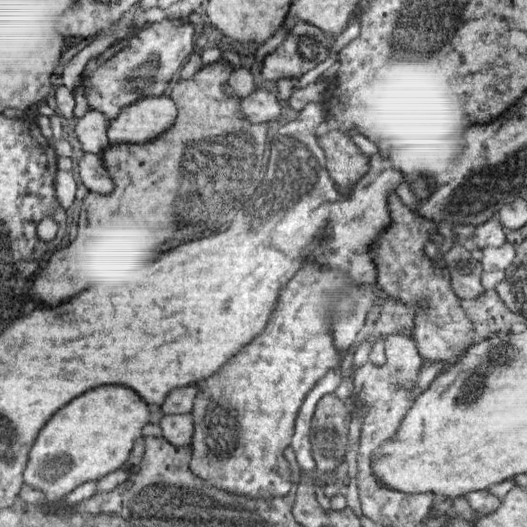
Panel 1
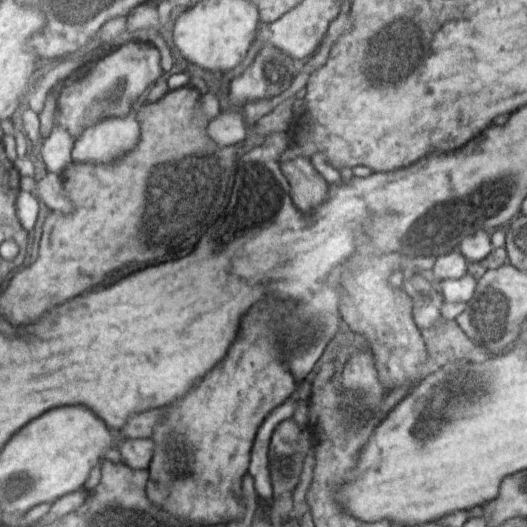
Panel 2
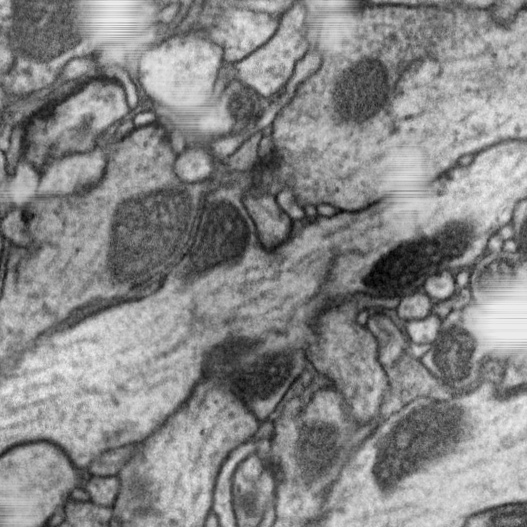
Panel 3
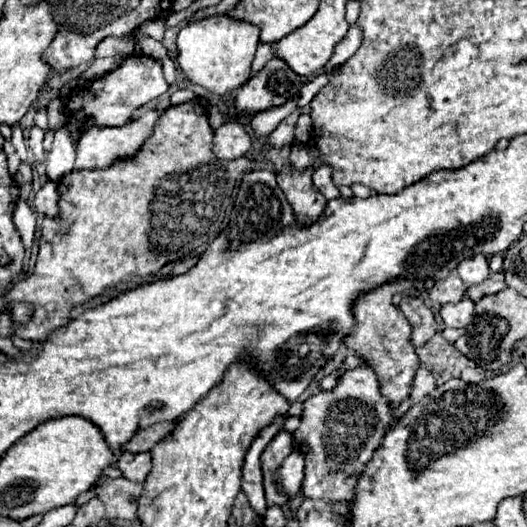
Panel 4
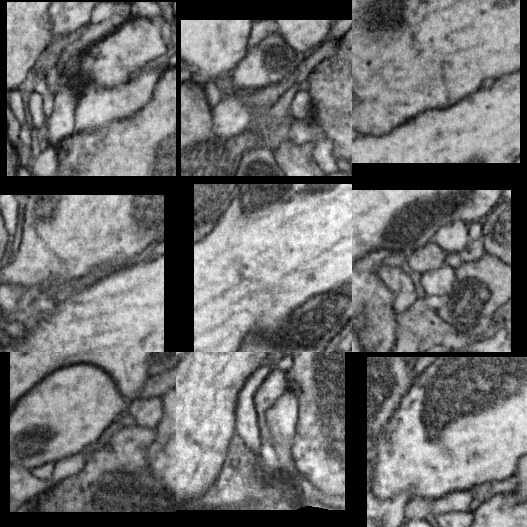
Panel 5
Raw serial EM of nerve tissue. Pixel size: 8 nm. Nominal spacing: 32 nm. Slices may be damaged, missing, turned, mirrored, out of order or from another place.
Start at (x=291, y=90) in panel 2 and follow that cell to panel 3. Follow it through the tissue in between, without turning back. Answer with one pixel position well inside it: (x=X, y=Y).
(x=266, y=119)

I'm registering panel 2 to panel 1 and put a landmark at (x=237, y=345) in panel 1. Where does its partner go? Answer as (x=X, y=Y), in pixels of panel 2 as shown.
(x=196, y=370)

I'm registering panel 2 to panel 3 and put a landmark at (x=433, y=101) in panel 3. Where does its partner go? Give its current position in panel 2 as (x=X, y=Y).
(x=467, y=61)

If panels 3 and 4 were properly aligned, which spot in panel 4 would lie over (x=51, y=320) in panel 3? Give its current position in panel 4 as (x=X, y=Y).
(x=85, y=296)

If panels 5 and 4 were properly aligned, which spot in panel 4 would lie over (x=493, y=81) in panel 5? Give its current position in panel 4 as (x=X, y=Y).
(x=508, y=142)

